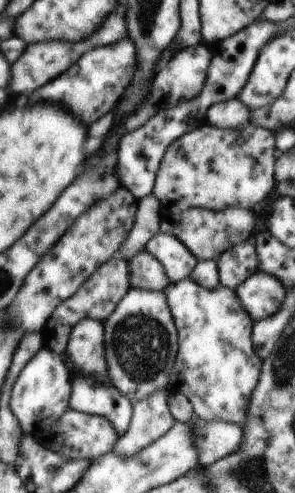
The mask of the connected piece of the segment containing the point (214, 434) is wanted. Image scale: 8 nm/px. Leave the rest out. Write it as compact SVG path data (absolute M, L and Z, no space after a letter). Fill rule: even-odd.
M193 417L192 434L198 449L198 463L203 467L235 454L242 447L242 426L221 420L206 422Z

